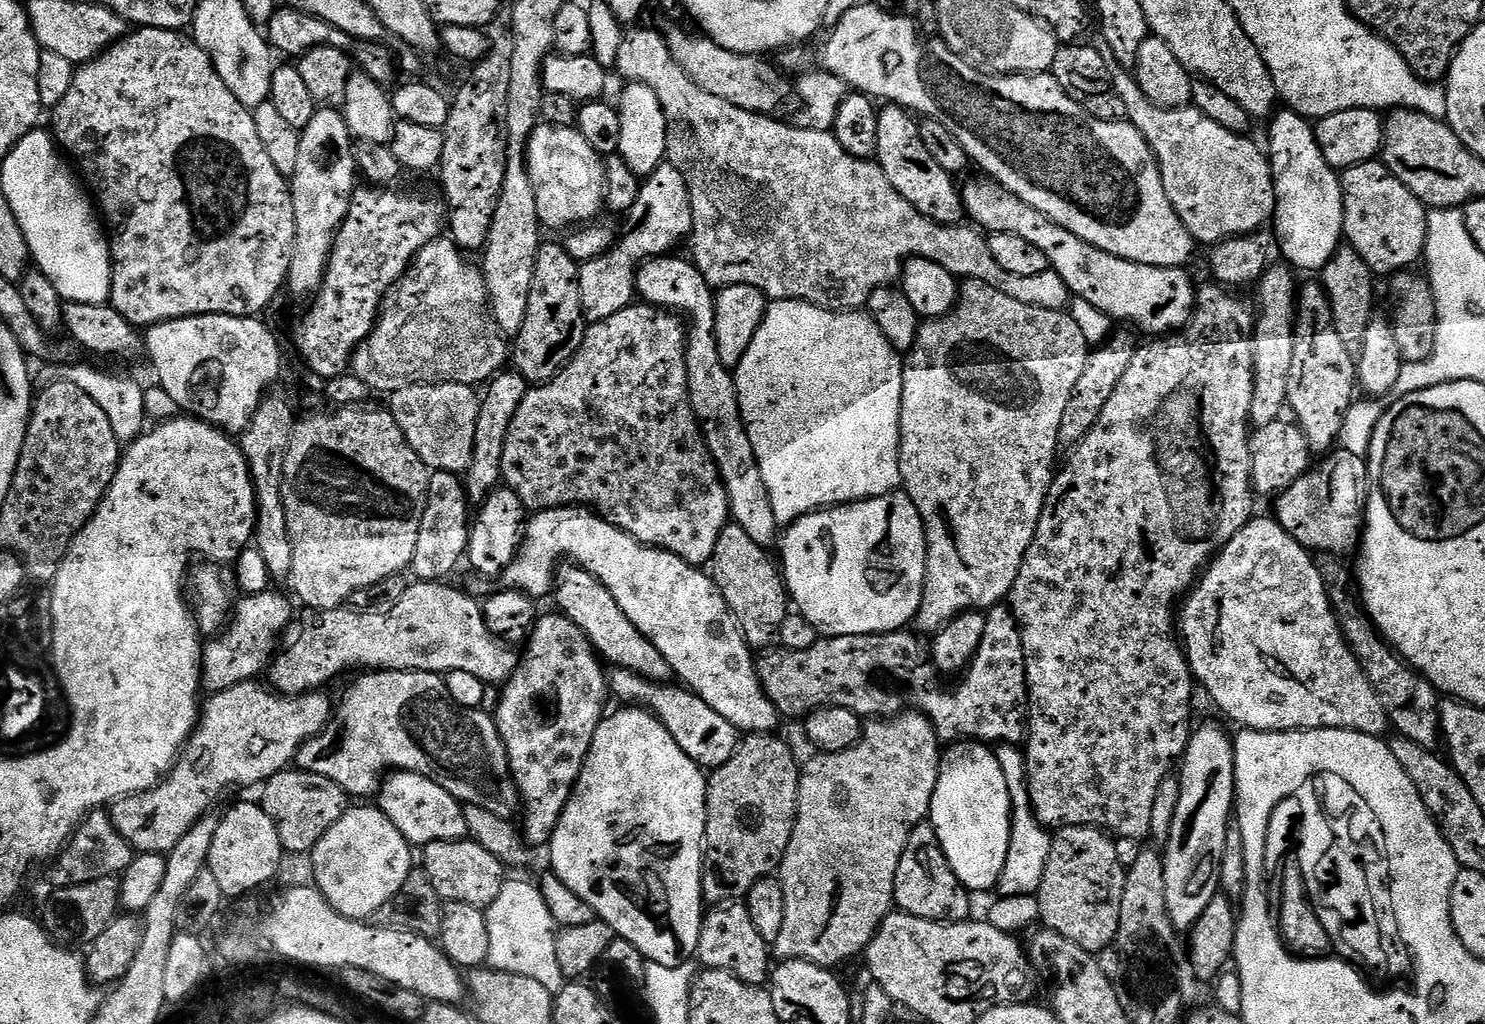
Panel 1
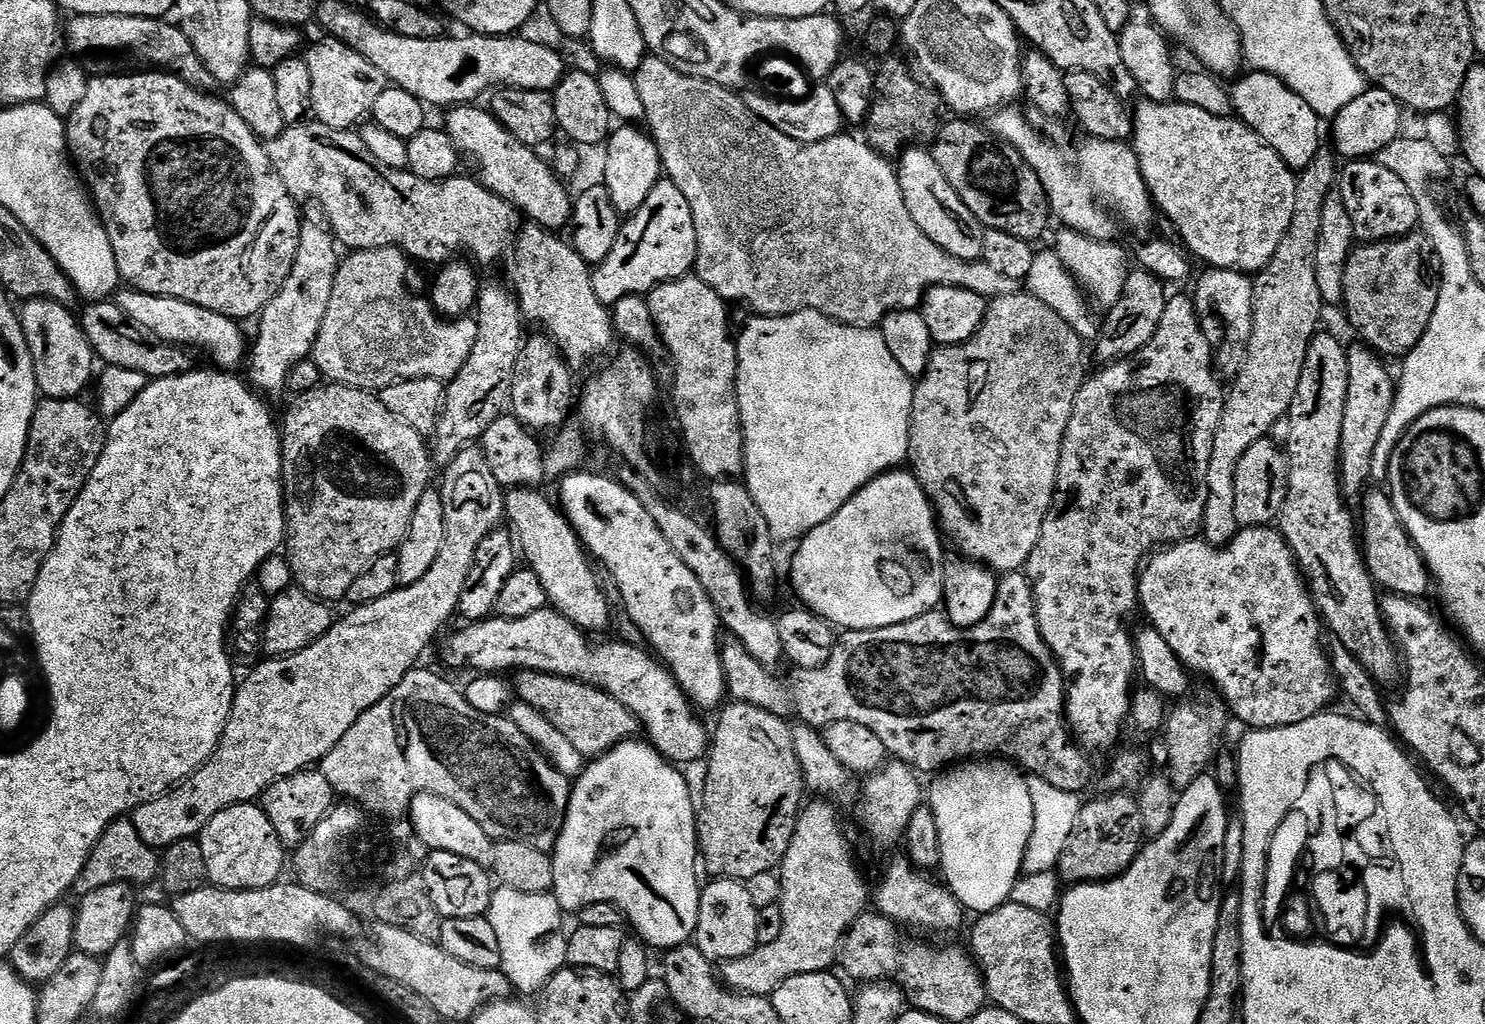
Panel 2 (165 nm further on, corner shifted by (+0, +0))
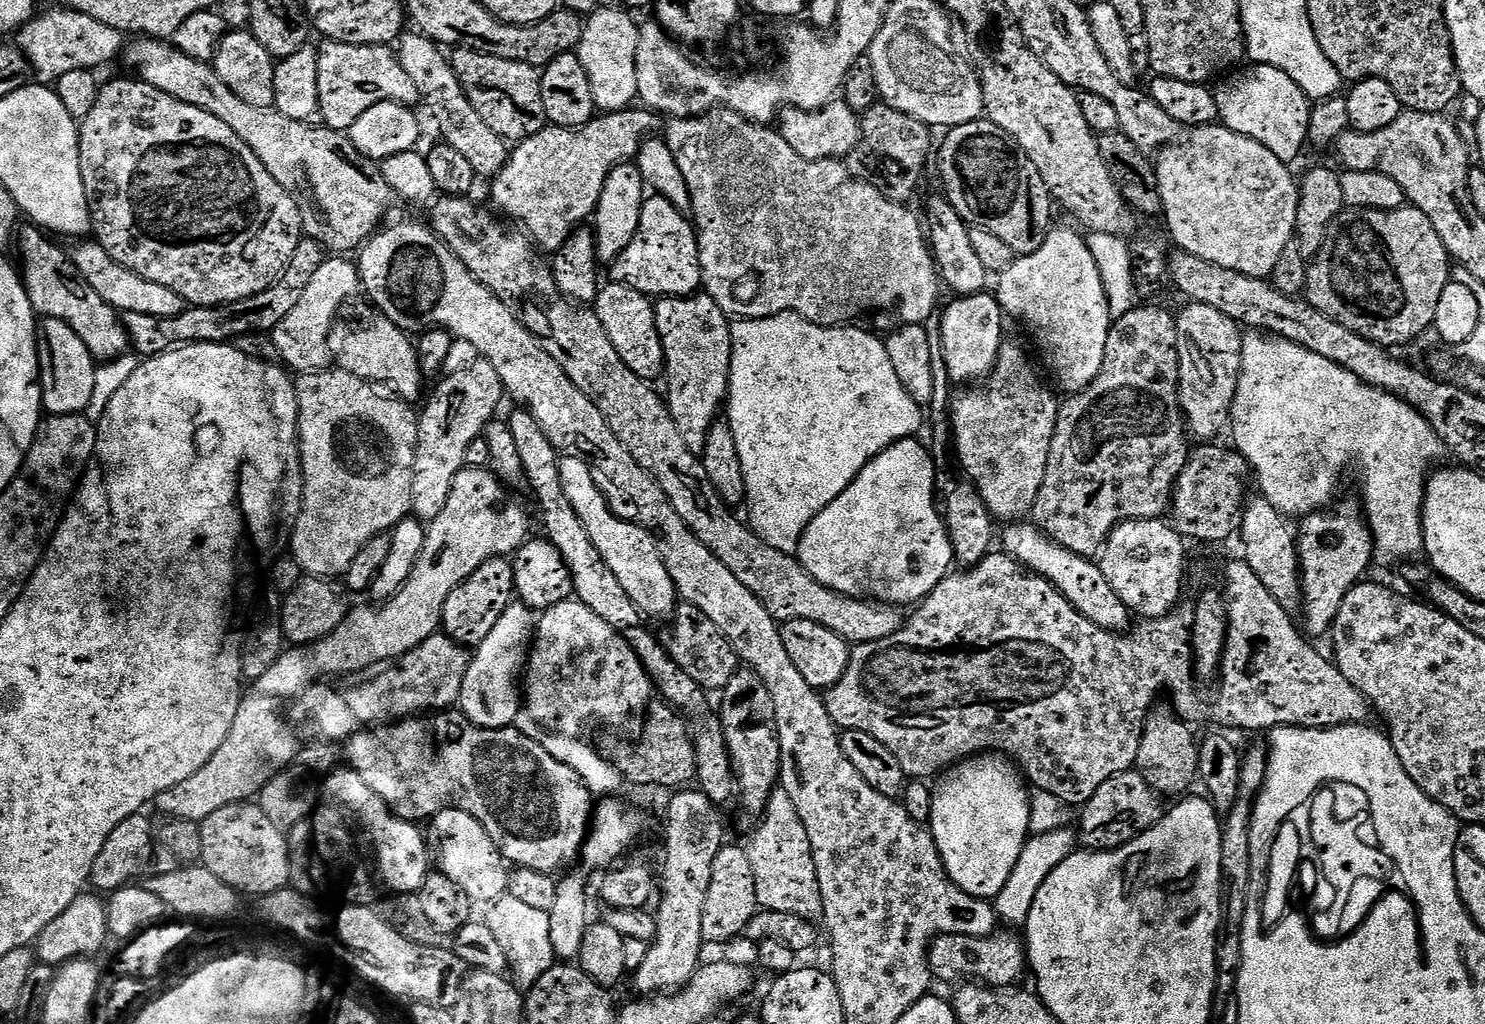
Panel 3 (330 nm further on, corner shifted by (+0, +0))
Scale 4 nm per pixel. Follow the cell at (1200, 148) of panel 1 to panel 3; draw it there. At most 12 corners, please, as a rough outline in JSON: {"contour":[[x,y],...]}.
{"contour":[[1205,124],[1154,162],[1179,251],[1269,279],[1299,183]]}

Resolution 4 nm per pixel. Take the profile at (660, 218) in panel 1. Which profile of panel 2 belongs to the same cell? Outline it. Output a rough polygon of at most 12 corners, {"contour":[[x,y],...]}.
{"contour":[[657,180],[592,272],[605,306],[689,275],[696,231]]}

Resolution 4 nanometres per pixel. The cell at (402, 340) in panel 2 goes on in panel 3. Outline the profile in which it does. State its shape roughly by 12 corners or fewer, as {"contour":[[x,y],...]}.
{"contour":[[326,258],[270,340],[293,373],[329,367],[328,333],[362,288]]}

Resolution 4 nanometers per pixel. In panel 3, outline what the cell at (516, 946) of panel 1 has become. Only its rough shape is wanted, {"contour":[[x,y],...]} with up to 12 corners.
{"contour":[[507,894],[486,922],[517,988],[557,963],[550,918]]}

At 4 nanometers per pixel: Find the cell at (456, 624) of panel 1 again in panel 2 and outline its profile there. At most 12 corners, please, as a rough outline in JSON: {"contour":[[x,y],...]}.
{"contour":[[517,671],[514,692],[580,756],[637,735],[592,684]]}

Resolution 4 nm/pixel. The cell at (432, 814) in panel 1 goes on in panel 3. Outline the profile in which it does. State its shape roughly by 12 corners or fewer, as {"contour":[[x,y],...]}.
{"contour":[[466,810],[427,825],[435,871],[477,905],[507,893],[509,865]]}

